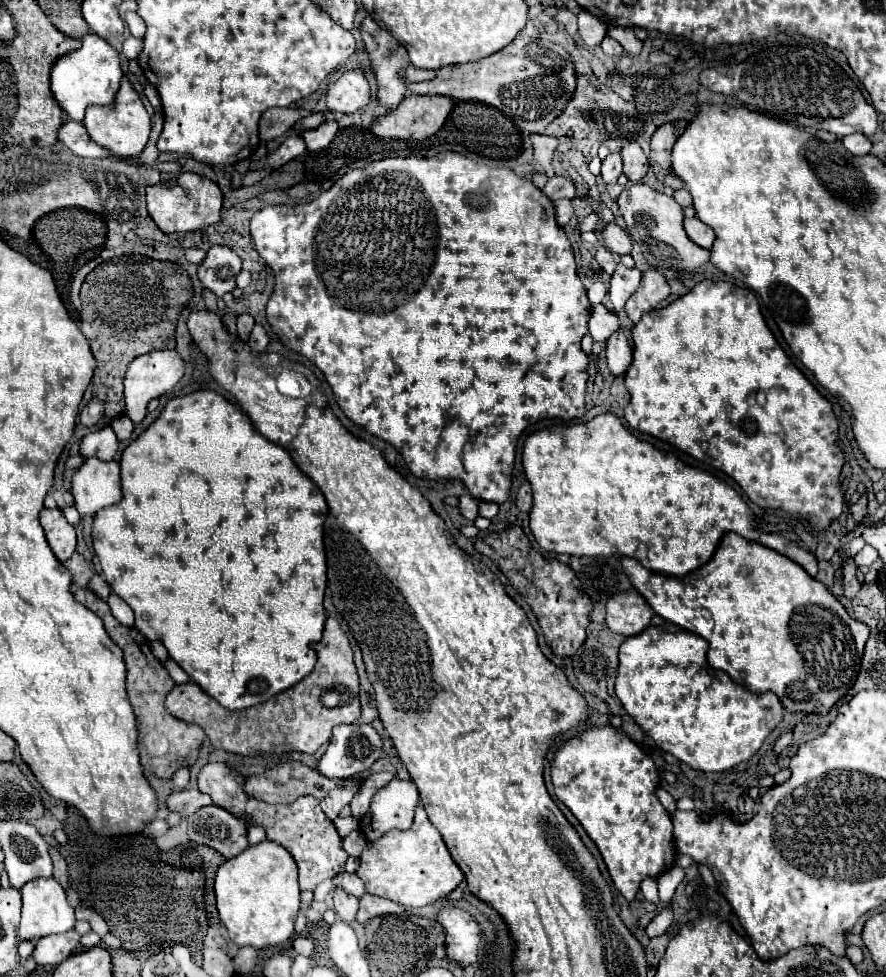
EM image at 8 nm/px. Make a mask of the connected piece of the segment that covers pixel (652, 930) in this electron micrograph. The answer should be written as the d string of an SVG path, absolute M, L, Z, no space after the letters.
M668 904L648 926L646 926L646 934L648 934L648 938L654 938L654 936L662 936L666 930L668 930L668 926L672 924L672 906Z

